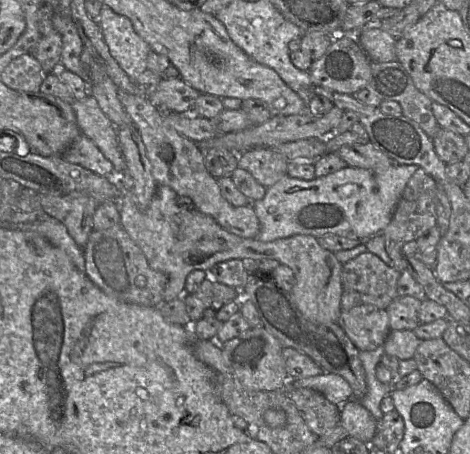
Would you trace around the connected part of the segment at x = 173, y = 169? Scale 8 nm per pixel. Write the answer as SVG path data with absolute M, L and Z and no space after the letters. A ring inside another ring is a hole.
M119 89L118 96L131 119L131 125L139 132L145 144L156 182L170 187L179 196L189 197L196 210L211 216L226 231L243 238L255 238L260 224L254 208L251 204L234 206L227 201L217 179L205 166L203 149L165 123L161 109L154 106L148 98Z

